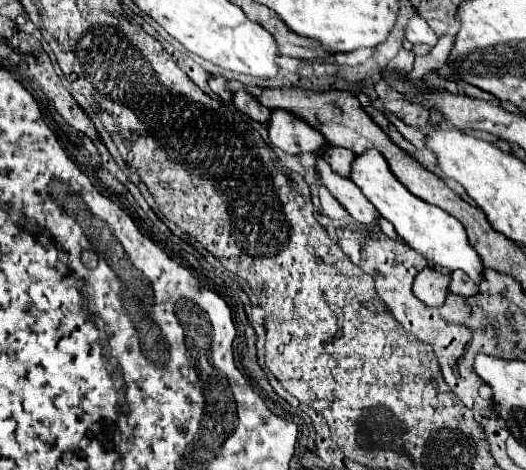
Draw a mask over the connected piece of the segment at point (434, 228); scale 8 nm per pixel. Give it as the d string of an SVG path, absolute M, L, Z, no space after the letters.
M371 149L369 153L357 155L353 161L353 171L351 171L351 181L363 191L363 195L371 201L371 205L389 221L393 223L397 235L419 255L425 259L431 259L435 269L441 271L457 271L461 269L465 275L471 277L477 285L481 283L483 277L483 263L481 257L477 257L477 251L469 245L467 233L463 225L445 213L443 209L425 203L423 199L415 197L409 189L405 189L397 177L391 173L385 157Z

